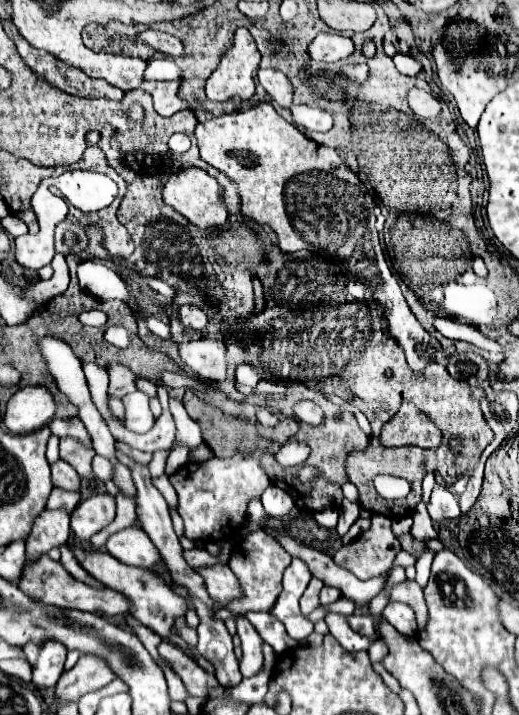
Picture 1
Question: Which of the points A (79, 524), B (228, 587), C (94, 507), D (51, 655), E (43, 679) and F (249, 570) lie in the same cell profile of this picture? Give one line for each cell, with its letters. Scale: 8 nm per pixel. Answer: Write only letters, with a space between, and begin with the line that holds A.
A C
B
D E
F

